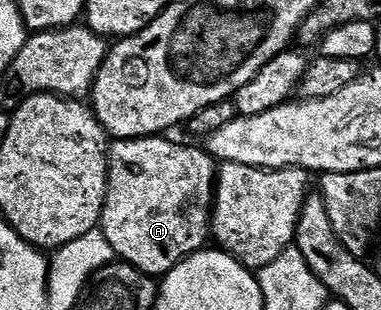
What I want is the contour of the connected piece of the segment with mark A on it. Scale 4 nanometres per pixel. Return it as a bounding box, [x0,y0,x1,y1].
[99,137,218,277]

